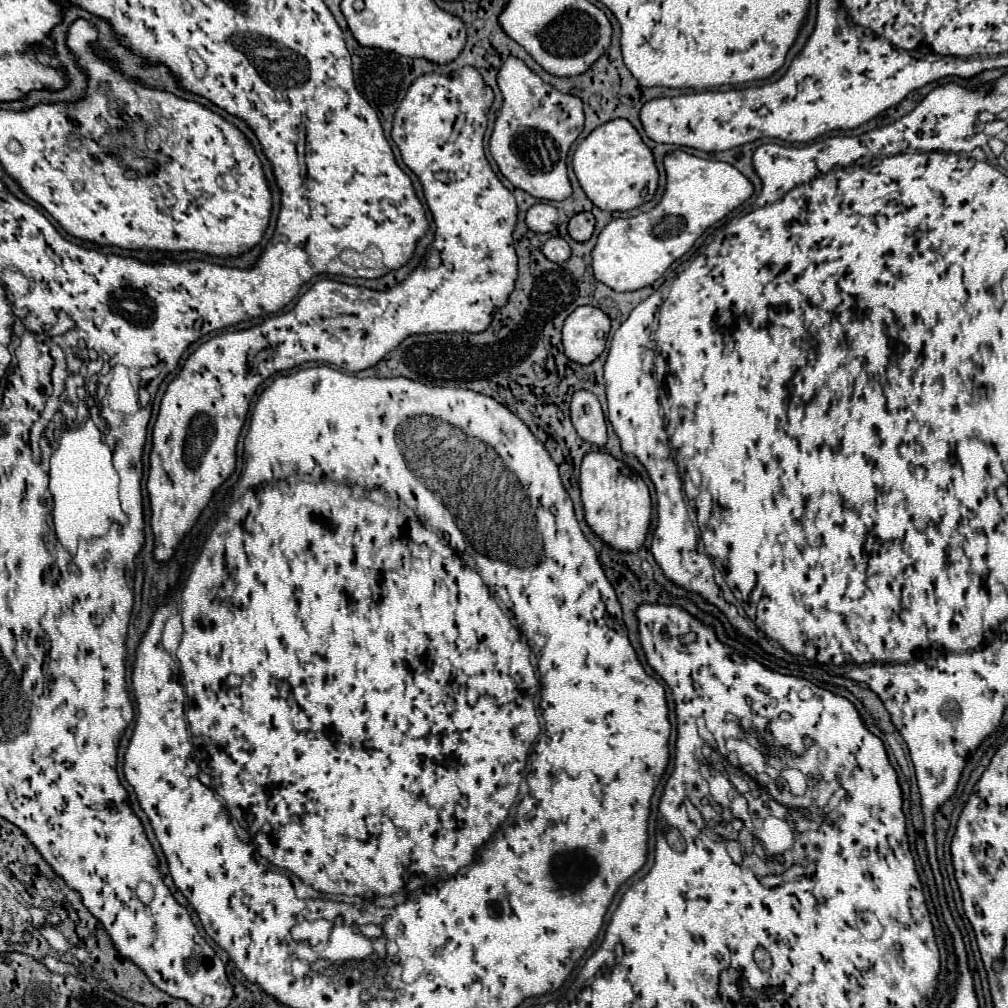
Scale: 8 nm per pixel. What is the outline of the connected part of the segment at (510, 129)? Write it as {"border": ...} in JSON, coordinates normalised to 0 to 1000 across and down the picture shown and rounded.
{"border":[[[505,57],[493,76],[499,92],[499,106],[485,138],[485,150],[497,172],[515,188],[533,197],[559,199],[568,188],[563,176],[563,152],[578,130],[578,104],[574,96],[564,96],[537,80],[519,61]]]}

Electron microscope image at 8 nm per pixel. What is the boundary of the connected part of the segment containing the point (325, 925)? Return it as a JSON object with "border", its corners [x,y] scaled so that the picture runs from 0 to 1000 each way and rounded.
{"border":[[[316,912],[316,914],[309,914],[309,916],[303,916],[303,924],[301,924],[301,932],[307,934],[309,938],[314,938],[318,934],[324,934],[328,930],[328,924],[330,924],[332,918],[328,918],[327,914],[322,912]]]}

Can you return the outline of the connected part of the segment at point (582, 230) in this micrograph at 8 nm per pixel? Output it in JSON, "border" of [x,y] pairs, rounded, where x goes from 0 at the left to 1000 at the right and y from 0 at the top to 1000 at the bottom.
{"border":[[[572,211],[570,215],[566,215],[564,219],[564,233],[570,239],[584,239],[586,233],[590,229],[590,215],[588,211]]]}

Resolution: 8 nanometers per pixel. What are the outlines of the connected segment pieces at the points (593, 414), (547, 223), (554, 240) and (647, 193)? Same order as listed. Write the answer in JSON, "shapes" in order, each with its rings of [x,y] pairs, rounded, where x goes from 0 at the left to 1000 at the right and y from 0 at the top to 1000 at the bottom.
{"shapes":[[[[572,388],[566,396],[566,416],[576,436],[590,443],[602,439],[602,420],[594,396],[586,388]]],[[[533,201],[523,209],[523,223],[533,231],[547,231],[553,225],[555,211],[545,201]]],[[[547,235],[541,243],[539,243],[539,251],[541,255],[545,255],[545,259],[549,261],[559,261],[566,255],[566,245],[563,243],[561,237],[557,235]]],[[[608,118],[578,138],[568,154],[568,168],[580,193],[598,209],[630,207],[646,199],[654,184],[654,170],[646,148],[620,118]]]]}

